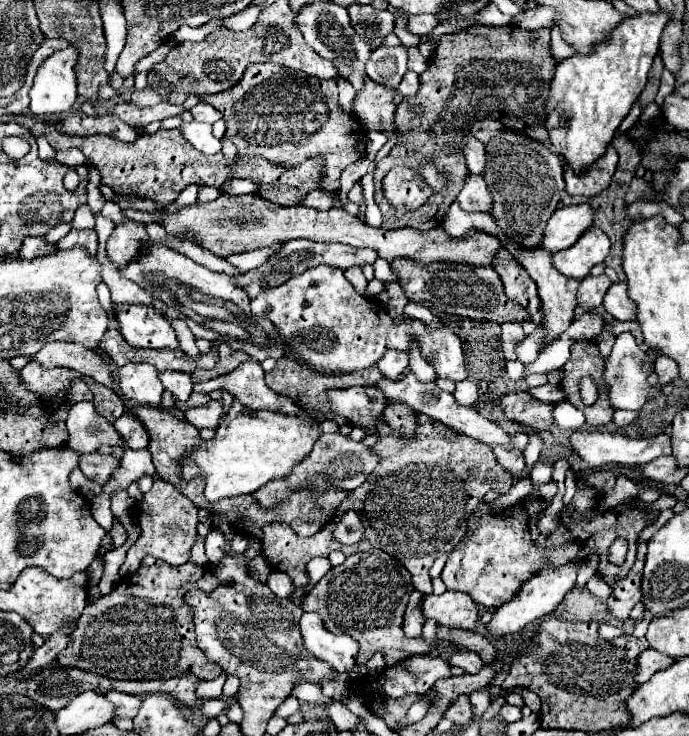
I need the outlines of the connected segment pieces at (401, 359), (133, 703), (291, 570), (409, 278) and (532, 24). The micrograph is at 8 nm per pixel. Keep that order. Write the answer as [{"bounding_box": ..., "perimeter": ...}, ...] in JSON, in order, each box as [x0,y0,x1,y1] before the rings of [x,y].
[{"bounding_box":[377,350,409,380],"perimeter":[[[389,350],[385,352],[385,356],[377,362],[377,368],[381,374],[385,374],[385,378],[391,378],[395,380],[405,368],[407,368],[407,362],[409,362],[409,356],[407,354],[401,354],[397,350]]]},{"bounding_box":[105,692,141,720],"perimeter":[[[107,692],[105,698],[115,706],[115,714],[113,720],[117,718],[135,718],[139,706],[141,706],[141,698],[139,696],[131,696],[131,694],[123,694],[123,692]]]},{"bounding_box":[261,518,345,586],"perimeter":[[[335,518],[325,524],[315,536],[309,536],[309,538],[301,538],[301,536],[295,536],[293,530],[285,524],[269,524],[265,526],[263,530],[263,538],[261,538],[261,544],[263,544],[263,556],[269,560],[271,568],[273,570],[281,570],[285,572],[291,582],[295,586],[305,586],[309,580],[307,580],[307,572],[305,572],[305,566],[311,558],[315,556],[329,556],[333,550],[345,550],[339,542],[333,540],[331,532],[333,532],[333,526],[335,526]]]},{"bounding_box":[391,258,529,324],"perimeter":[[[397,258],[391,262],[391,272],[397,276],[401,288],[405,290],[407,300],[421,302],[429,300],[433,314],[455,314],[475,320],[491,320],[497,324],[505,322],[525,322],[529,314],[517,302],[511,302],[503,292],[503,282],[493,268],[483,266],[465,266],[465,264],[447,264],[447,262],[433,262],[421,264],[411,258]]]},{"bounding_box":[513,6,555,30],"perimeter":[[[535,6],[535,8],[529,8],[521,14],[517,14],[513,18],[513,24],[527,28],[527,30],[537,30],[543,26],[551,28],[551,26],[555,26],[555,12],[547,6]]]}]

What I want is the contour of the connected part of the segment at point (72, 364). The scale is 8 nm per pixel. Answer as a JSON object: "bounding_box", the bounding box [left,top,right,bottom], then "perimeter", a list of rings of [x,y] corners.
{"bounding_box":[31,342,113,386],"perimeter":[[[47,342],[37,354],[31,356],[33,362],[51,370],[51,368],[71,368],[77,370],[103,386],[111,386],[113,378],[107,362],[99,352],[89,350],[71,342]]]}

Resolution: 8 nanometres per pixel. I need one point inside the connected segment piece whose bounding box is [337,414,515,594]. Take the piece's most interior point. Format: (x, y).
(425, 482)

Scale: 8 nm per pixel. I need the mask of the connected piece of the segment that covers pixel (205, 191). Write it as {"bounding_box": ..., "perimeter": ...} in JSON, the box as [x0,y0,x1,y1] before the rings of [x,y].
{"bounding_box":[197,186,221,203],"perimeter":[[[203,186],[199,190],[197,202],[205,203],[211,202],[217,199],[221,195],[221,191],[219,188],[211,187],[211,186]]]}

